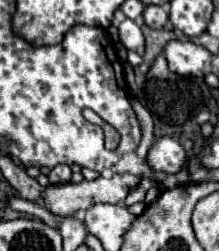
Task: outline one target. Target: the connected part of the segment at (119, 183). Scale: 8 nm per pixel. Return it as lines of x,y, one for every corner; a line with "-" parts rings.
115,174
113,178
97,178
93,182
83,180
81,184
57,184
47,186
43,192
43,204
59,216
69,216
75,210
87,210
97,202
119,204
127,198
127,194
137,188
141,176
133,174

